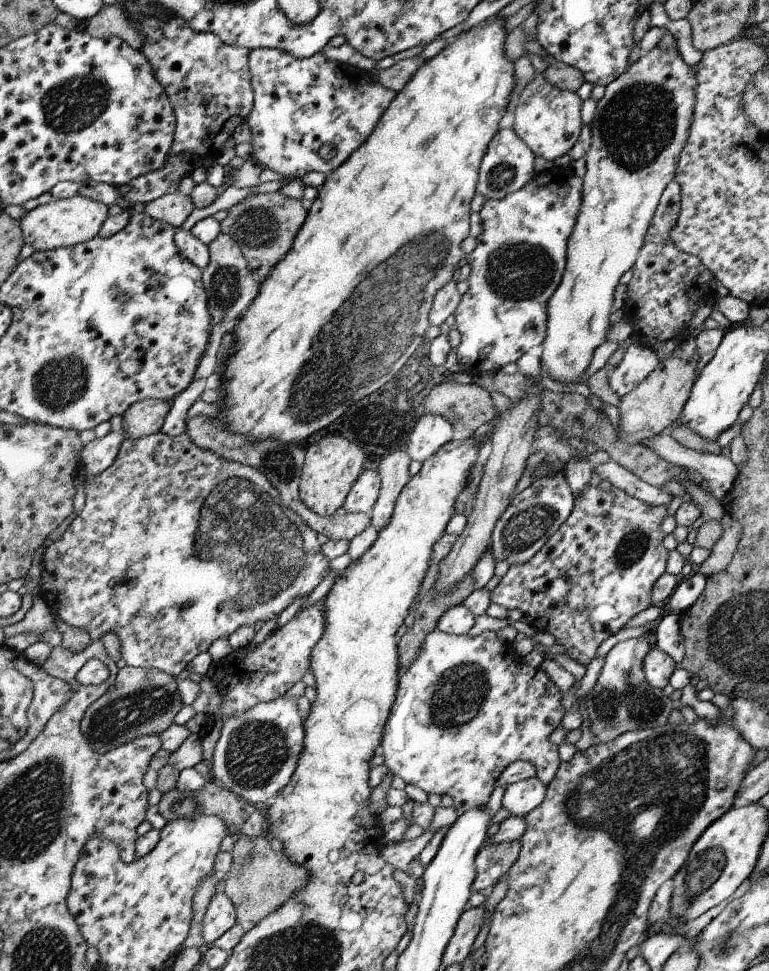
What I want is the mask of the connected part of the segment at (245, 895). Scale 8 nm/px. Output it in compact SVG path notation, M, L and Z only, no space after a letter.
M234 831L232 836L235 838L234 848L230 852L233 863L221 888L236 907L237 923L249 931L285 904L297 890L304 889L312 875L303 866L290 862L289 856L282 850L273 851L264 837L247 837L238 831Z

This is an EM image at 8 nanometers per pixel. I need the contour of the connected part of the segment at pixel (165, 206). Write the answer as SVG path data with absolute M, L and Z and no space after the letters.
M178 190L149 202L144 212L159 221L180 227L194 208L191 196Z

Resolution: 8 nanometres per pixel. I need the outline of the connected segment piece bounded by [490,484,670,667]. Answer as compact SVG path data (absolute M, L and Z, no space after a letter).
M586 485L576 496L574 496L573 509L570 516L560 525L560 528L550 535L548 542L538 550L538 552L529 560L523 563L514 563L509 565L506 574L500 579L498 585L492 590L491 602L505 606L507 609L518 608L524 612L529 623L541 632L549 632L554 636L555 643L560 644L564 648L565 655L572 660L588 667L593 665L596 656L596 650L606 638L618 632L623 626L638 612L648 609L653 602L651 594L653 586L658 581L658 578L665 573L667 558L669 551L662 544L663 538L666 536L660 531L660 521L668 516L666 513L667 507L660 505L659 507L648 508L648 504L644 501L636 500L636 497L631 497L626 492L612 485L608 490L603 490L600 486Z

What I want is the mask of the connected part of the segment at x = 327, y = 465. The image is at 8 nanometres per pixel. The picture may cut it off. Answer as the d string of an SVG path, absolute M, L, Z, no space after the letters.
M327 435L319 442L305 448L305 461L299 482L302 502L323 517L332 517L344 506L350 489L357 482L364 468L364 452L342 436Z

